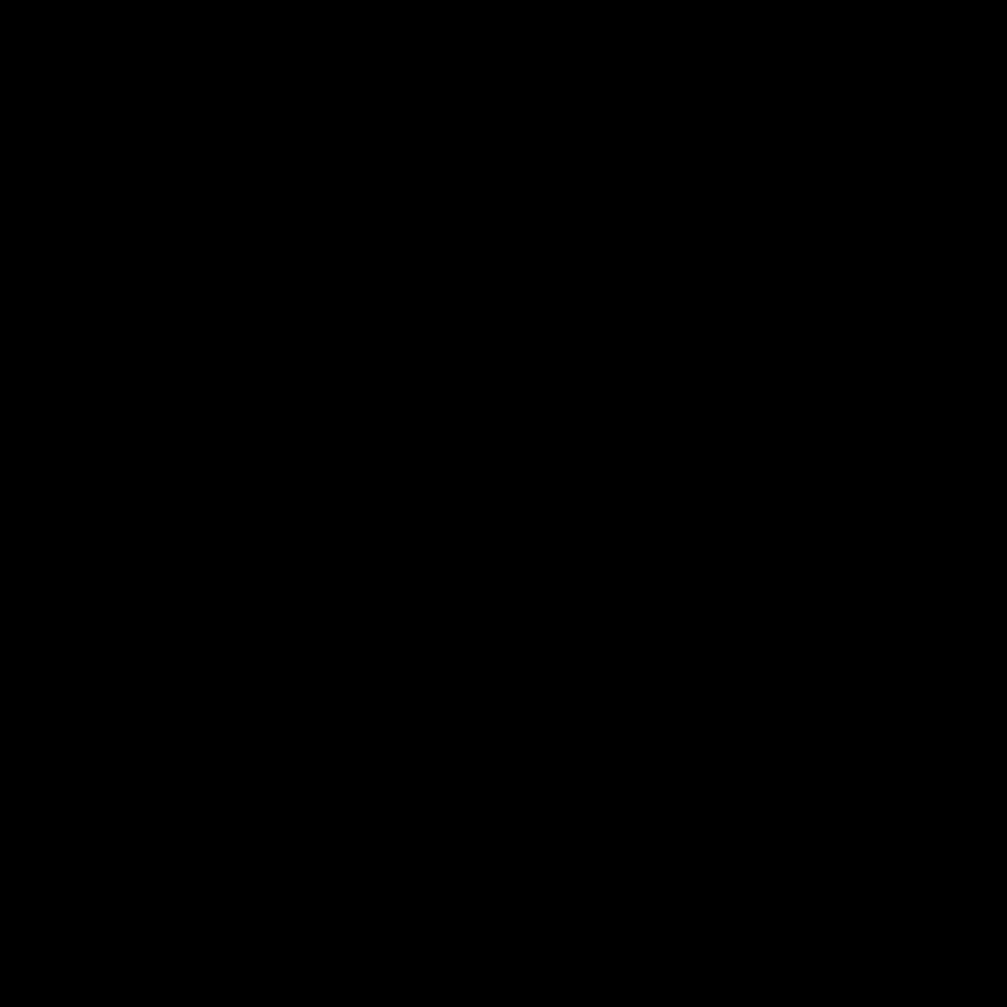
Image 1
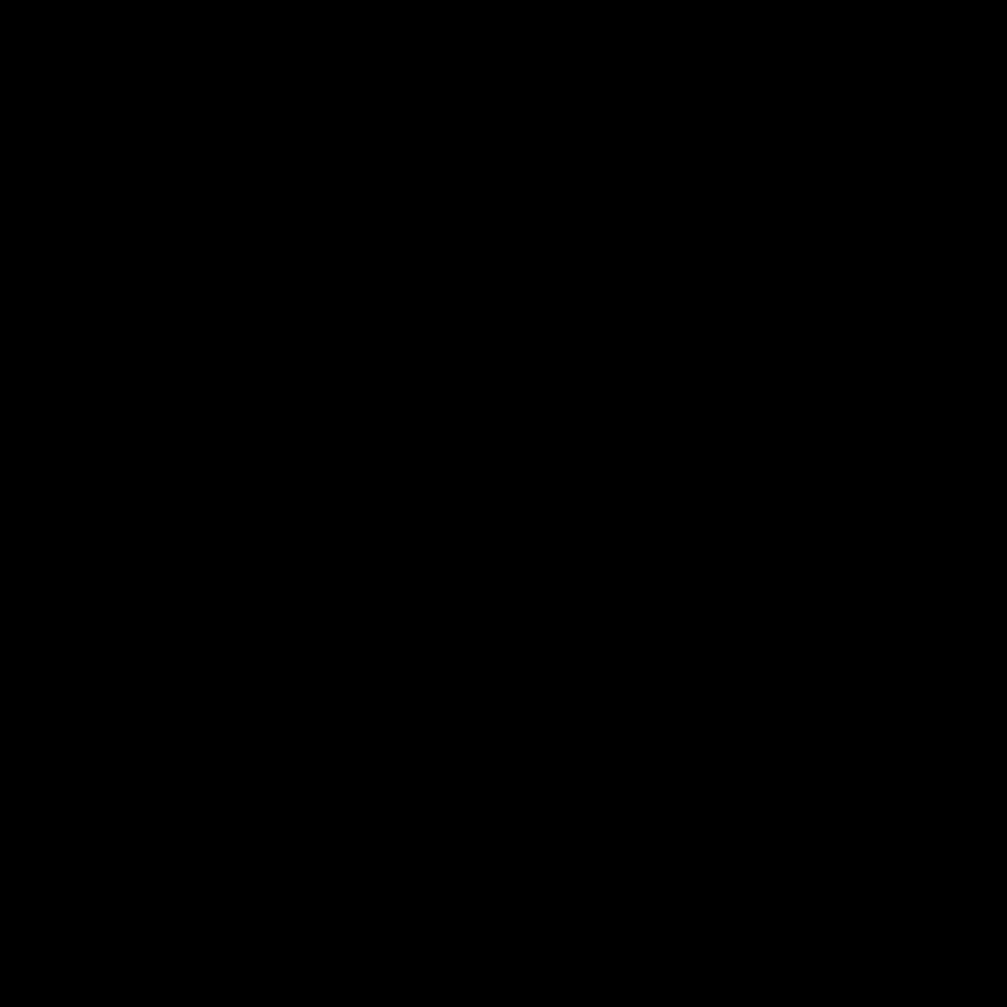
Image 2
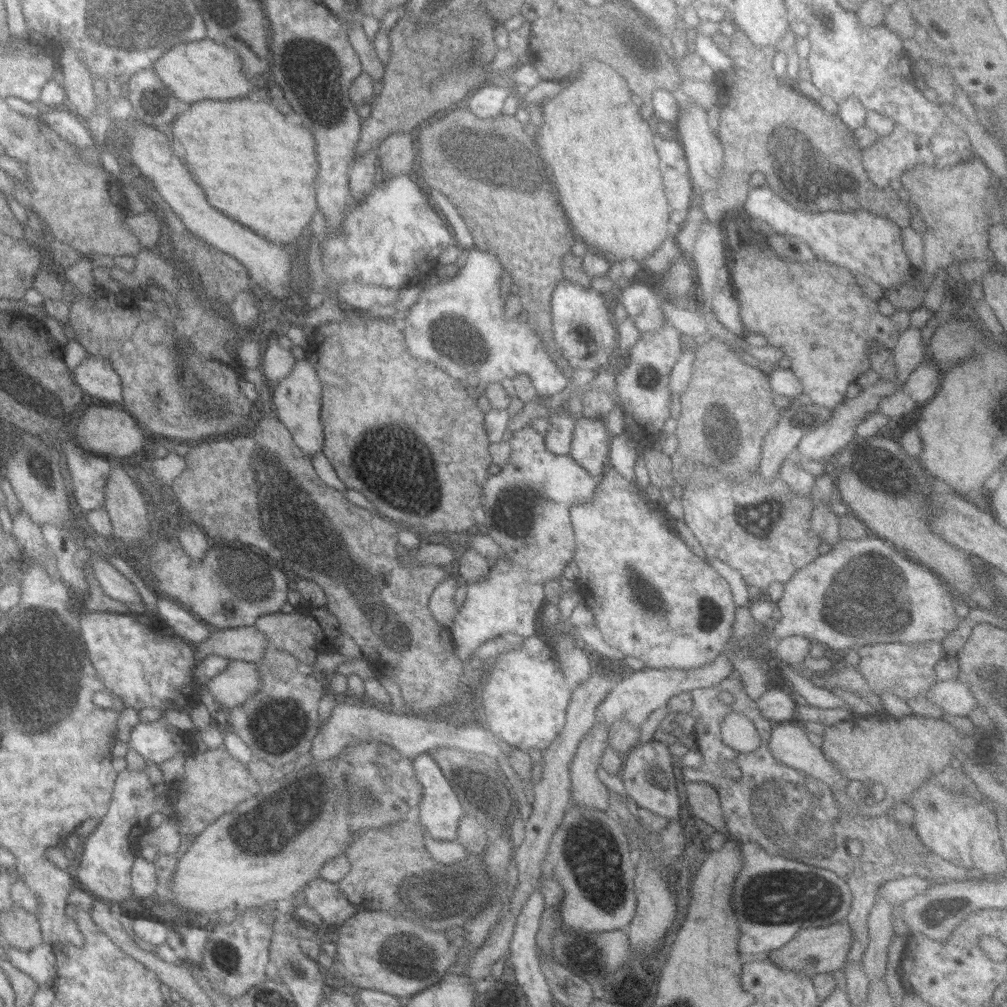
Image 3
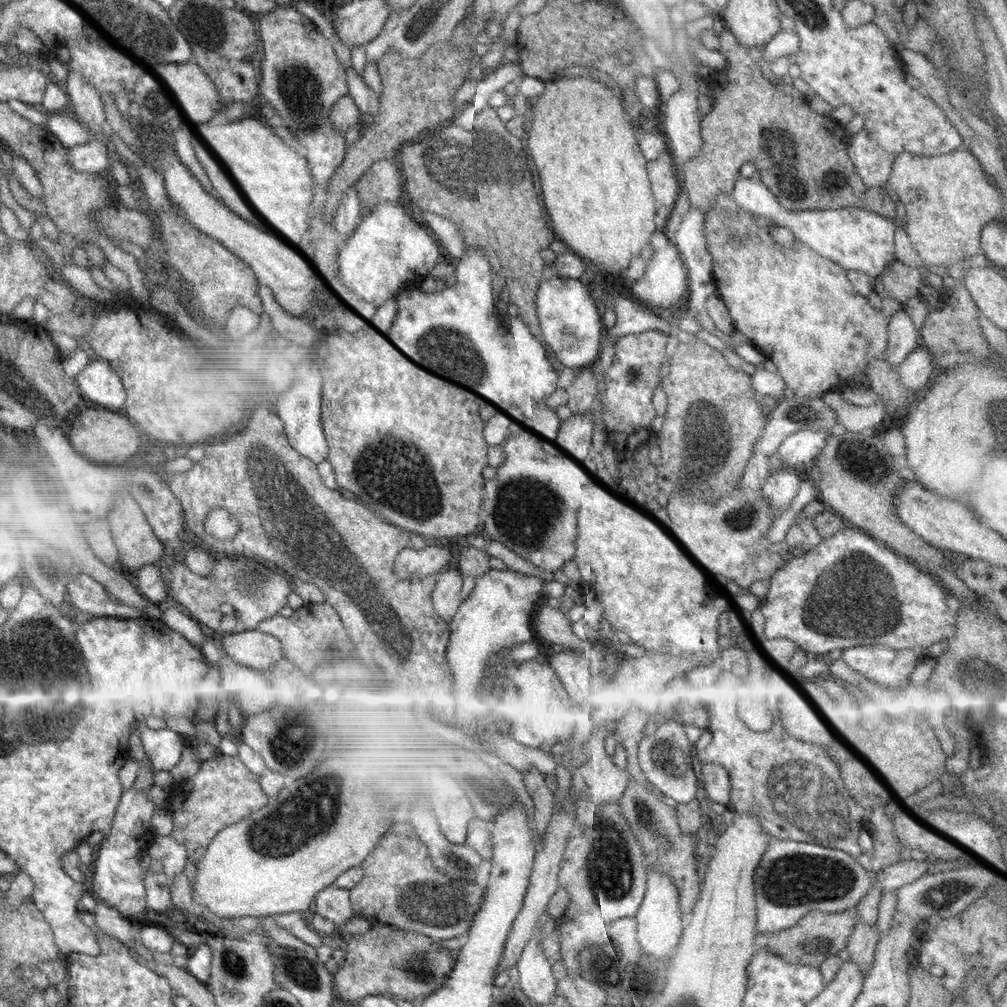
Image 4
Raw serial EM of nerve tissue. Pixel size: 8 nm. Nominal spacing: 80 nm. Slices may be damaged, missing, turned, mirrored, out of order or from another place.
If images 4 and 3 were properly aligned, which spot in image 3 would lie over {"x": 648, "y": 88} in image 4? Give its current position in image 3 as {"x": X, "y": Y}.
{"x": 661, "y": 92}

